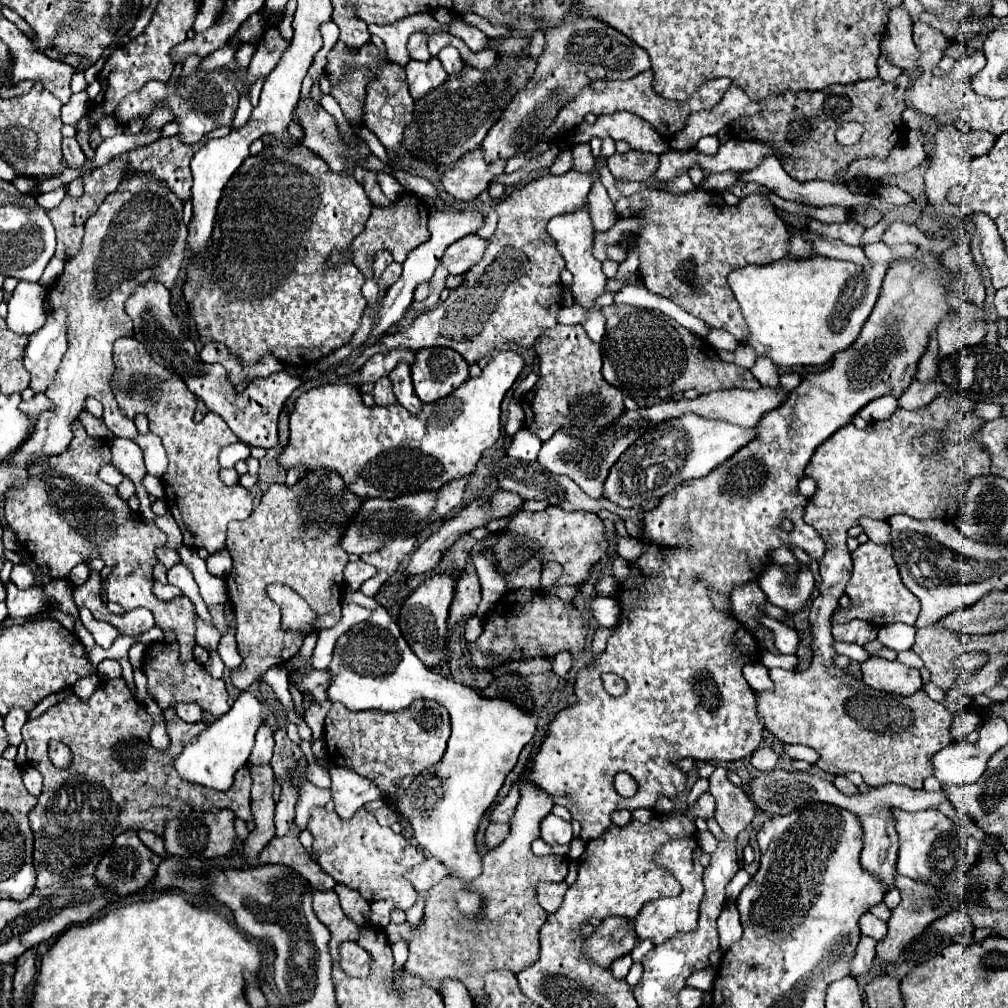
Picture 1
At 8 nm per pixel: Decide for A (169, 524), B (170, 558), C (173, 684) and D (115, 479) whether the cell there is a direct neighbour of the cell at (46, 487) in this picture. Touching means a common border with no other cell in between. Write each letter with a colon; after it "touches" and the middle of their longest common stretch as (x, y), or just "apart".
A: touches (162, 531)
B: touches (156, 554)
C: touches (179, 655)
D: touches (102, 479)

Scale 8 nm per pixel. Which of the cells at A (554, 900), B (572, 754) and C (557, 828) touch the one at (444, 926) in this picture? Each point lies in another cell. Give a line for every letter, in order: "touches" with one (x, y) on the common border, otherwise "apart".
A: touches (536, 896)
B: touches (540, 789)
C: touches (540, 823)

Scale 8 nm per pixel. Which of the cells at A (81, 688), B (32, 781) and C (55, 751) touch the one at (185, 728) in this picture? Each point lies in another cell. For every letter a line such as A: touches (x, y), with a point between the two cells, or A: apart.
A: touches (90, 696)
B: touches (41, 776)
C: touches (53, 763)

